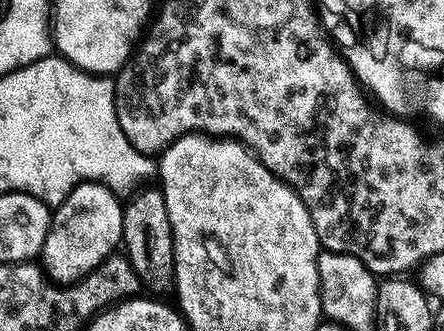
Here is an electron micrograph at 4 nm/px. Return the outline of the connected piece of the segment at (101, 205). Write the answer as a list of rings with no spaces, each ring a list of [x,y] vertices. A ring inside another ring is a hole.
[[[87,182],[74,187],[69,198],[53,209],[40,257],[40,267],[53,283],[59,286],[76,284],[115,255],[122,242],[124,207],[123,201],[118,200],[121,199],[106,185]]]

